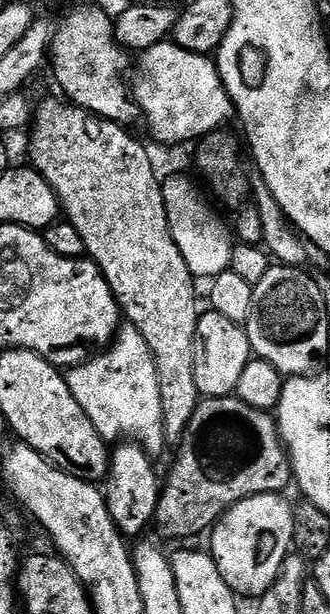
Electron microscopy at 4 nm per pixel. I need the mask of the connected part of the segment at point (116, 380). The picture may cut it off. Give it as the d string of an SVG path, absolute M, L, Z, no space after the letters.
M120 326L110 347L92 354L87 362L70 368L65 378L77 405L85 409L85 417L93 421L93 429L97 429L102 439L134 441L144 447L148 455L159 457L165 448L165 436L157 365L149 345L145 345L145 337L141 337L135 327Z

